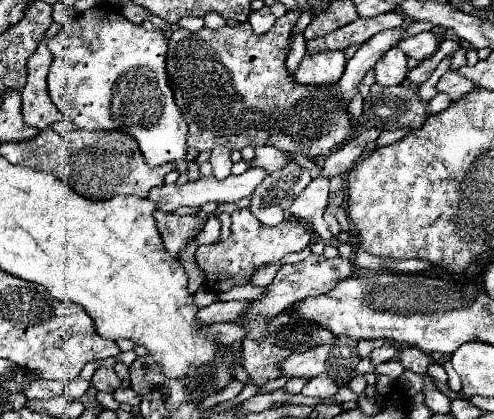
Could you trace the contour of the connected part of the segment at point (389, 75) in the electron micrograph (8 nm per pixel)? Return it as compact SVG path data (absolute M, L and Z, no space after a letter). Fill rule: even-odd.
M401 48L387 50L375 64L375 82L381 86L401 84L407 76L407 56Z

